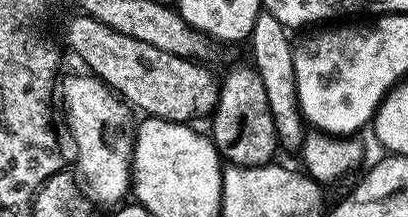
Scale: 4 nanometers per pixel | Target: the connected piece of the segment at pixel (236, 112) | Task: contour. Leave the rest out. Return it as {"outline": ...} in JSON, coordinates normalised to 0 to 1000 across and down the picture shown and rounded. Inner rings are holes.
{"outline":[[[571,318],[537,373],[532,498],[517,525],[522,613],[517,645],[532,700],[564,760],[586,770],[635,770],[662,756],[684,691],[674,548],[654,475],[654,419],[645,364],[627,318]]]}

